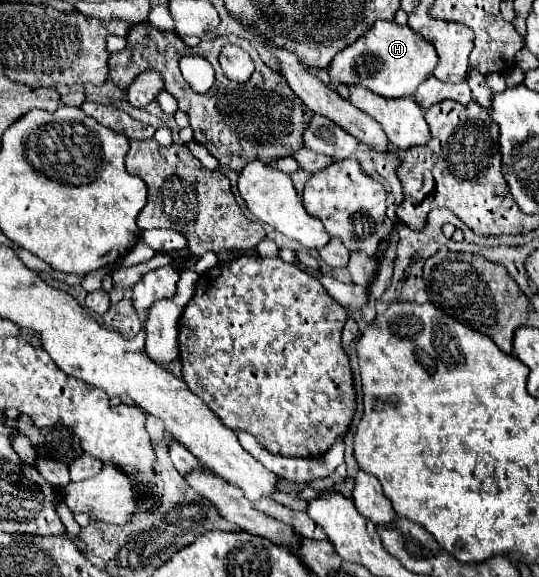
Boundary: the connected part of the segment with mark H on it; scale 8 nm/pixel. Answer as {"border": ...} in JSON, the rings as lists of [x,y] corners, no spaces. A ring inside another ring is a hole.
{"border":[[[374,23],[374,27],[358,39],[358,43],[352,43],[332,59],[328,75],[332,85],[358,85],[380,97],[406,97],[414,95],[418,85],[432,75],[436,63],[438,57],[434,47],[430,47],[430,43],[416,35],[408,25]]]}

